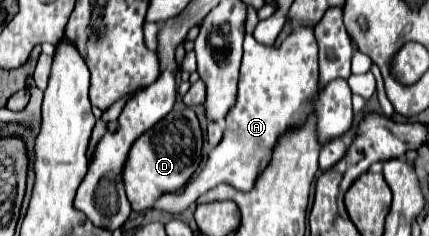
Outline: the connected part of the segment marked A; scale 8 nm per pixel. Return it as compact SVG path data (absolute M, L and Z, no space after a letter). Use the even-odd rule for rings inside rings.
M312 30L292 32L292 36L286 36L278 52L268 54L268 50L272 48L256 42L252 34L246 33L238 102L226 118L228 130L222 142L208 154L200 174L196 174L180 192L162 194L152 204L152 210L182 214L200 194L220 182L248 192L256 182L256 176L268 166L278 134L292 126L300 126L310 112L316 112L318 116L318 138L322 144L352 128L352 92L347 80L336 79L322 90L318 88L318 48Z

